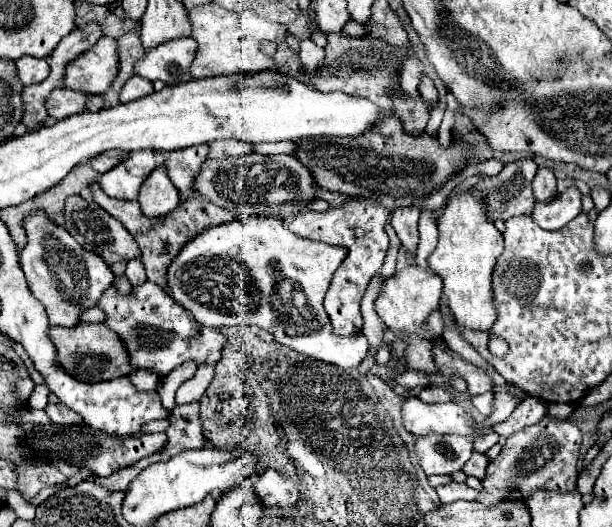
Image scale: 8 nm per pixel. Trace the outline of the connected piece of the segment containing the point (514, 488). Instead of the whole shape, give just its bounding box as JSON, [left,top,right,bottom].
[481,412,583,504]

